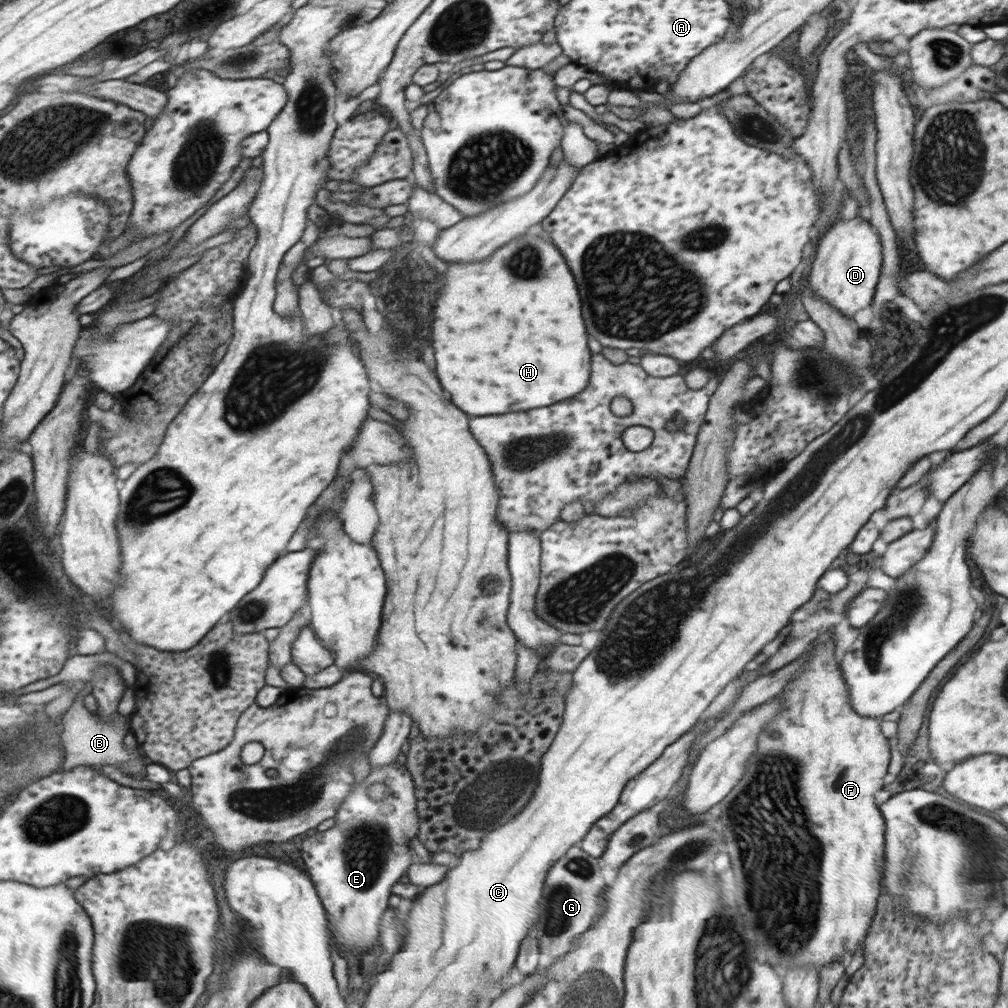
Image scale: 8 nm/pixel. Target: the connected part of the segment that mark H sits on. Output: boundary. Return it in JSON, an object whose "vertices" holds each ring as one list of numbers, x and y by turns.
{"vertices":[[536,230,526,232,514,240,501,246,492,256,476,262,446,262,439,263,439,272,446,272,442,278,440,294,436,298,434,306,434,322,432,322,432,348,436,358,436,372,440,378,440,384,446,392,450,392,452,402,472,416,490,416,494,414,506,414,506,412,520,412,520,410,532,410,542,406,554,405,556,402,570,401,576,394,582,393,590,380,590,350,588,350,588,336,586,326,582,318,582,304,578,296,578,286,574,282,574,276,570,274,570,267,559,248,546,237,538,235]]}

